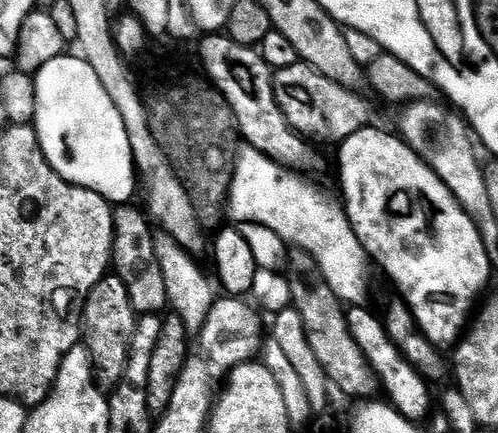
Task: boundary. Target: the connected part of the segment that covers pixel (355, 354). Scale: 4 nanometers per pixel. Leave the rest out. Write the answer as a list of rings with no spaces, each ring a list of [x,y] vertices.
[[[293,250],[287,256],[287,279],[290,286],[290,298],[292,307],[297,309],[299,318],[305,327],[307,342],[311,350],[315,350],[315,358],[319,358],[321,369],[326,377],[341,392],[349,396],[361,396],[357,398],[373,398],[379,392],[379,381],[373,368],[367,362],[365,355],[351,338],[349,327],[345,322],[346,309],[343,302],[327,286],[317,271],[317,263],[311,254],[300,250]]]

